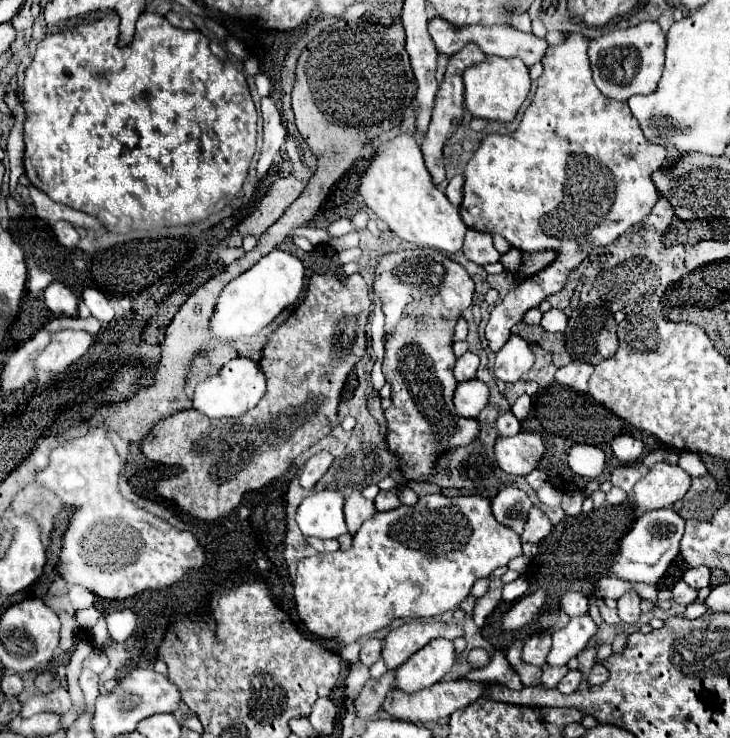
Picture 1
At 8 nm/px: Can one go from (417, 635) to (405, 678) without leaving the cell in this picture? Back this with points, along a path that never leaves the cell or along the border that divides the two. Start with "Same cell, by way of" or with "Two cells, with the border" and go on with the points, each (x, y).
Two cells, with the border (395, 670), (400, 665), (403, 665), (416, 651), (425, 647), (432, 639), (446, 638), (453, 640)

